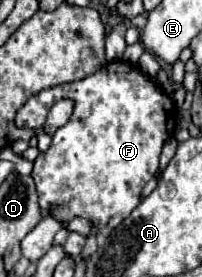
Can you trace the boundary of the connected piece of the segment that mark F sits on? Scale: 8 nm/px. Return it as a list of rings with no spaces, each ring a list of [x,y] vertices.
[[[115,60],[85,80],[37,92],[21,106],[17,114],[31,114],[27,116],[27,124],[43,124],[45,116],[37,114],[49,114],[51,106],[63,98],[75,102],[73,116],[53,134],[51,148],[37,156],[31,172],[37,184],[39,206],[43,214],[51,214],[61,222],[77,216],[87,218],[95,226],[99,224],[99,232],[103,236],[109,236],[141,202],[143,186],[157,172],[163,144],[171,136],[171,130],[175,130],[175,102],[149,76],[141,74],[141,70],[133,68],[129,62]]]

